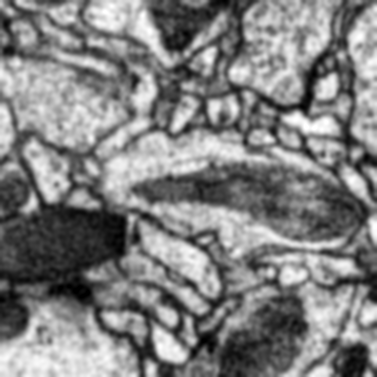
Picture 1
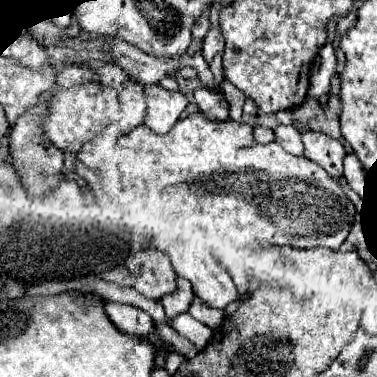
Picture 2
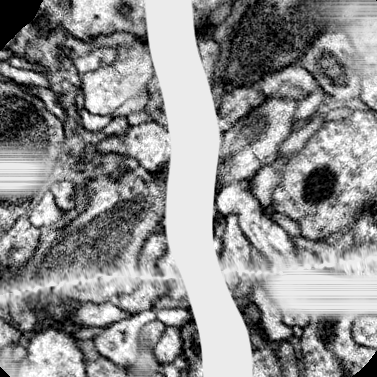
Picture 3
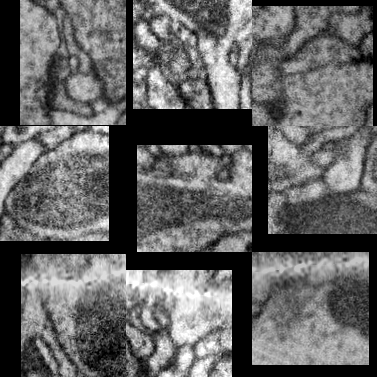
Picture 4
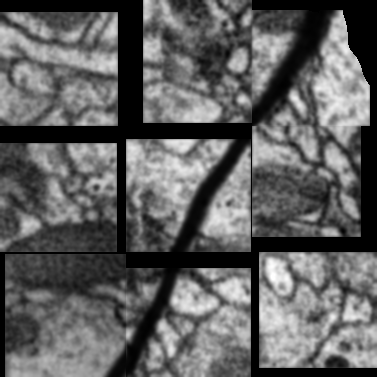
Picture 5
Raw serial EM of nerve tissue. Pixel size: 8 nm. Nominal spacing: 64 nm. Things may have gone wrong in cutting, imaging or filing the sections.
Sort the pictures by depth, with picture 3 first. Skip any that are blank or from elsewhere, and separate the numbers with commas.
3, 4, 1, 2, 5

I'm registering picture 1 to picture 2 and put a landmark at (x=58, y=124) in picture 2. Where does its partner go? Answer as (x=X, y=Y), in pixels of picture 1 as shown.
(x=66, y=126)

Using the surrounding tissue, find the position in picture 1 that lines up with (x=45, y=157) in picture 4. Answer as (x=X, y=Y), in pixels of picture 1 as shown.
(x=322, y=168)

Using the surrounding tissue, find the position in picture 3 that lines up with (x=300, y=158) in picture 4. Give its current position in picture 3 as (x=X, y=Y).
(x=276, y=130)

